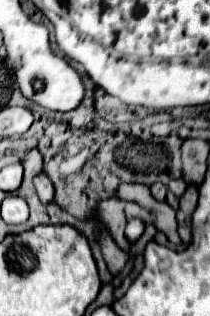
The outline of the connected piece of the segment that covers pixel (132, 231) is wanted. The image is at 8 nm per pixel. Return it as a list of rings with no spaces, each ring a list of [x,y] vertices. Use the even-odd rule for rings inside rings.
[[[131,219],[131,221],[127,223],[127,229],[125,229],[125,235],[129,237],[129,241],[137,241],[137,239],[141,237],[143,229],[145,229],[145,223],[143,223],[141,219]]]

